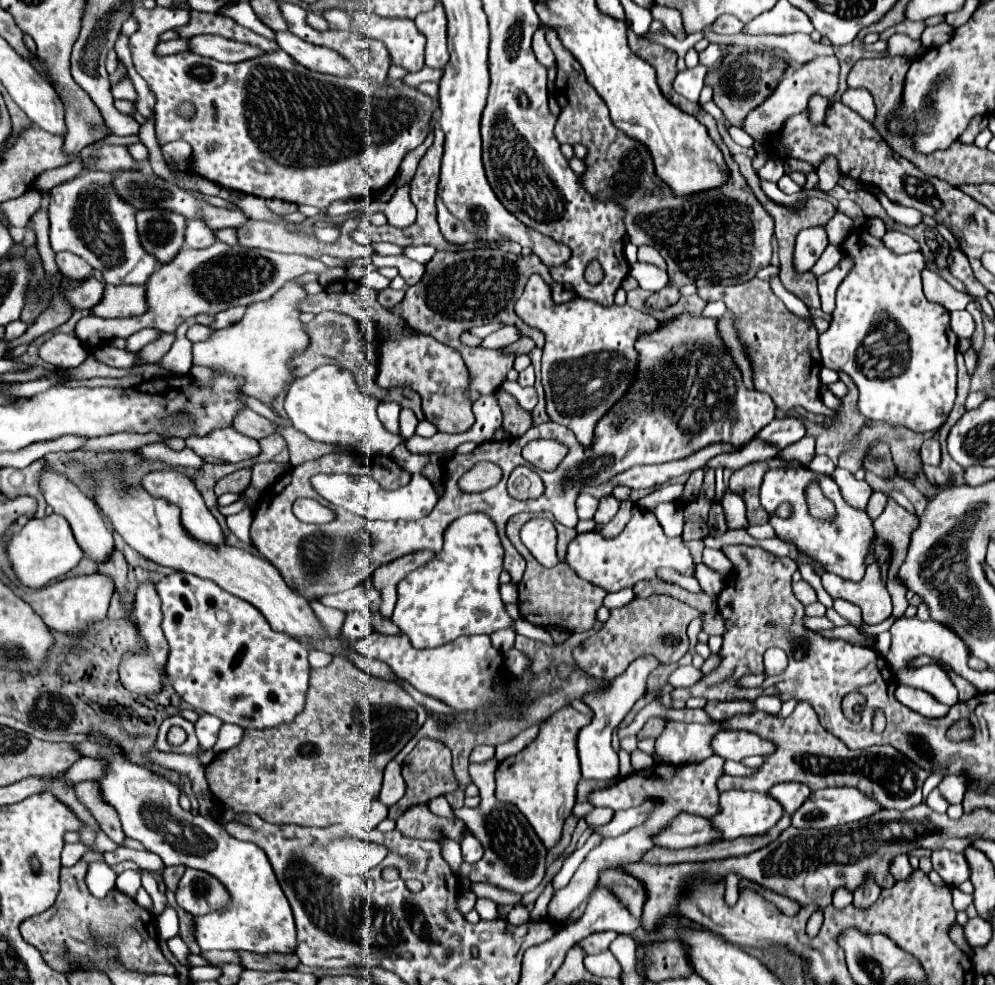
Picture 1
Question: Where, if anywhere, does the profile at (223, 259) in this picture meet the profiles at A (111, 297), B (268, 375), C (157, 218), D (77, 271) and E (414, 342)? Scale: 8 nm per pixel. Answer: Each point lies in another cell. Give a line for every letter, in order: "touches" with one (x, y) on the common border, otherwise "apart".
A: touches (129, 316)
B: touches (274, 295)
C: touches (173, 258)
D: apart
E: touches (335, 281)

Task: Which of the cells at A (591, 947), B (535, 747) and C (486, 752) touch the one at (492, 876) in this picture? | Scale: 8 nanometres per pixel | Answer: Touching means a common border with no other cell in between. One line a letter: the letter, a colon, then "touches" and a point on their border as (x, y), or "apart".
A: apart
B: touches (517, 809)
C: touches (481, 761)

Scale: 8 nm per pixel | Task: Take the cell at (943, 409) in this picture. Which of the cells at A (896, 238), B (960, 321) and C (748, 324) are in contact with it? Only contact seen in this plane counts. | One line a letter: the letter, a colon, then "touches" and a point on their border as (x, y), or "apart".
A: touches (896, 253)
B: touches (951, 327)
C: touches (819, 351)

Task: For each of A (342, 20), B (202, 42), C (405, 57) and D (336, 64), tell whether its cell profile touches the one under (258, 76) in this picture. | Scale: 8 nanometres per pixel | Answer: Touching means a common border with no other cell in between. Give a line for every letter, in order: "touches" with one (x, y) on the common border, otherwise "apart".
A: touches (338, 29)
B: touches (224, 61)
C: touches (374, 40)
D: touches (324, 47)

